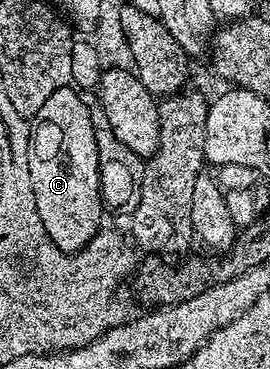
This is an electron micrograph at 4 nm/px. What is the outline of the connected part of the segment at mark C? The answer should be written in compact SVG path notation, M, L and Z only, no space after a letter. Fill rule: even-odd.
M75 88L55 89L42 103L36 116L30 121L30 144L28 146L28 162L30 163L30 179L34 187L34 203L38 207L38 215L44 224L44 230L63 253L76 254L83 249L101 228L100 213L100 175L96 172L96 140L94 127L90 119L90 111L86 107L85 98Z

